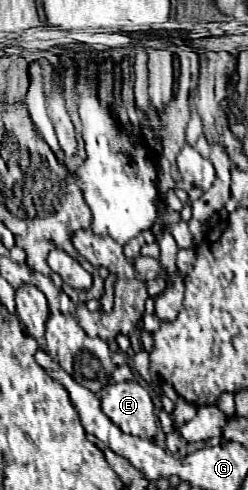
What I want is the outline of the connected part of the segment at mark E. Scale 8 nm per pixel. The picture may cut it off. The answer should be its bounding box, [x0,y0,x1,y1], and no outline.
[100,381,156,439]

